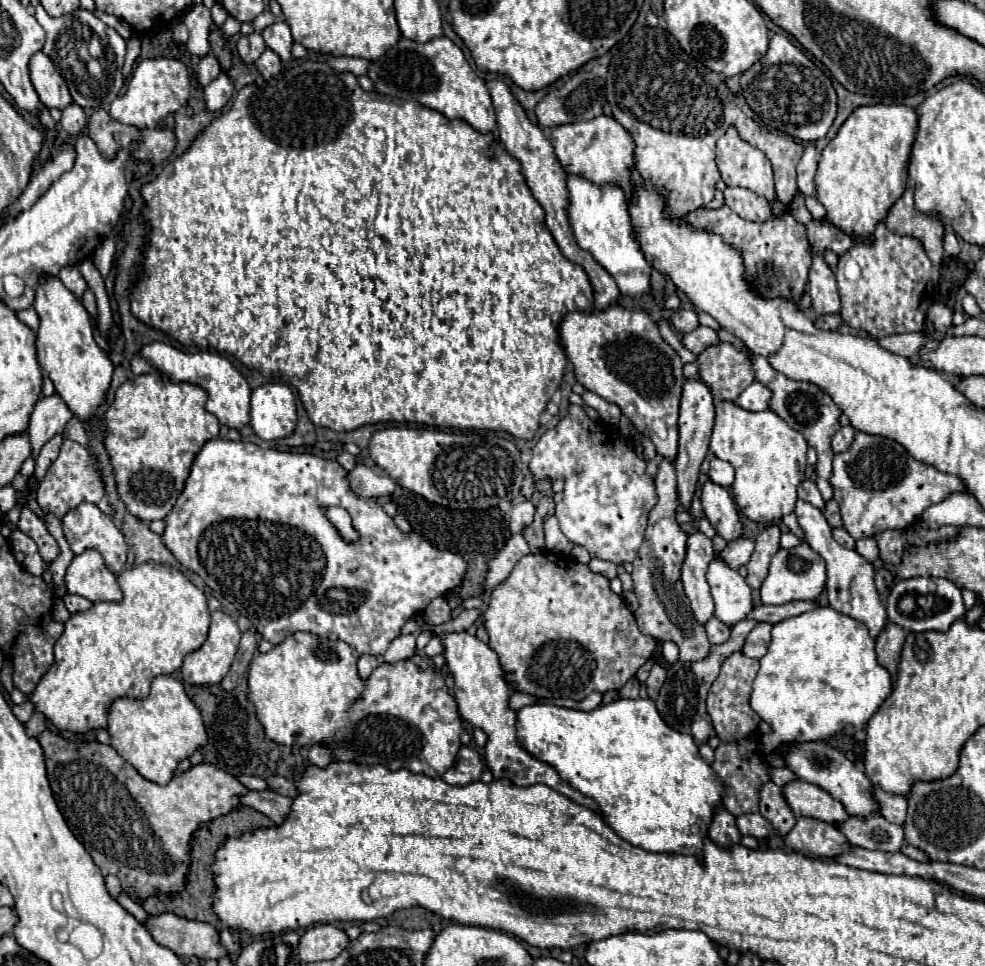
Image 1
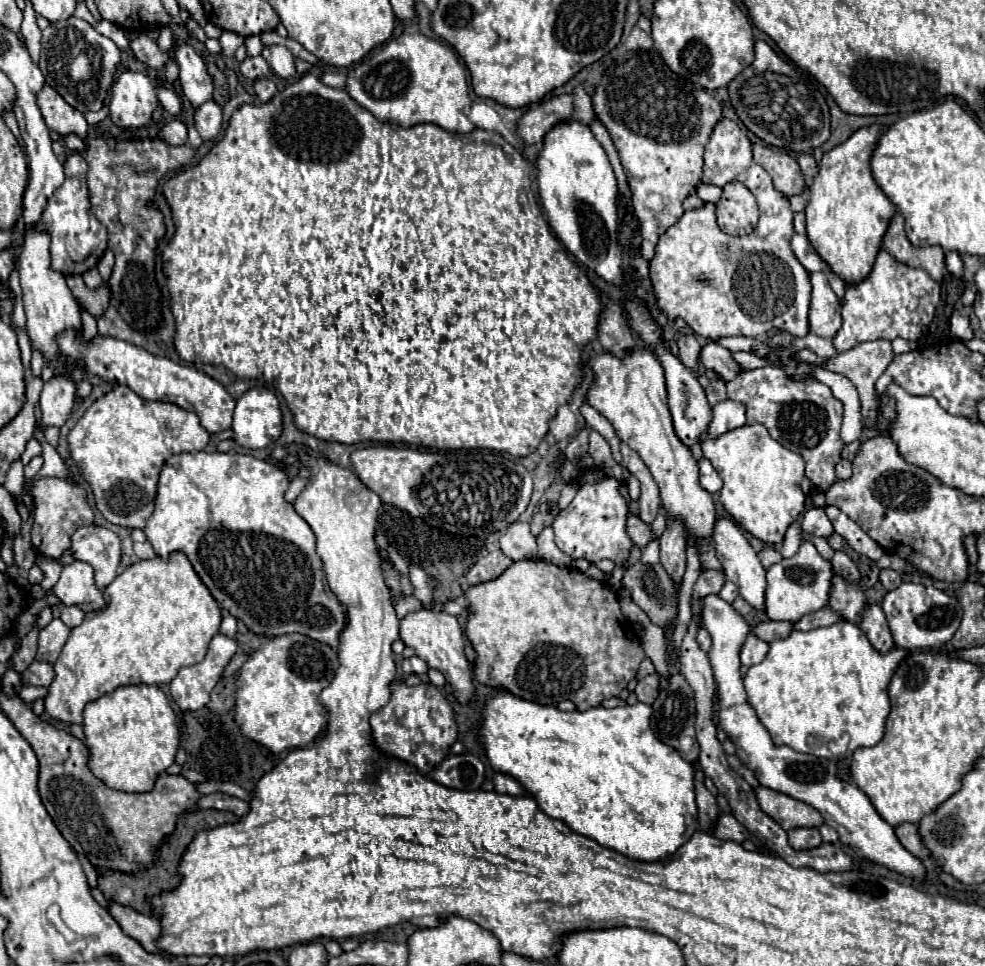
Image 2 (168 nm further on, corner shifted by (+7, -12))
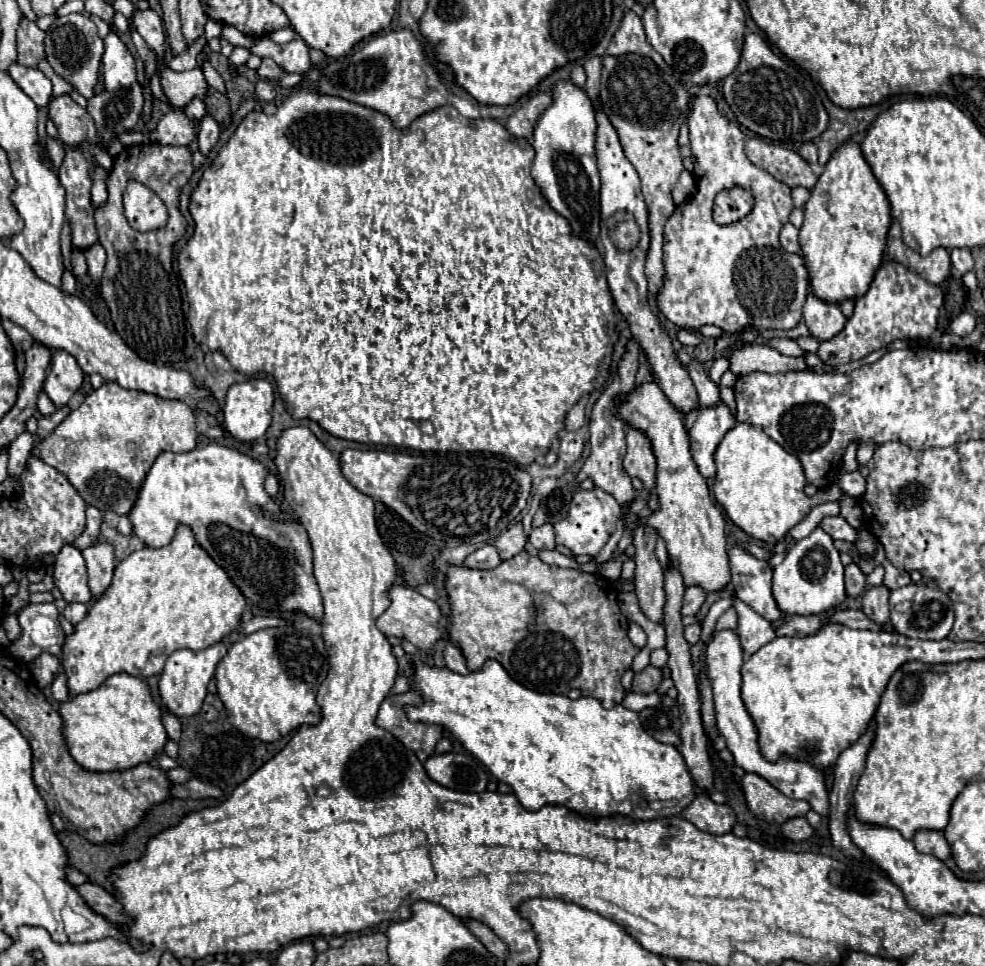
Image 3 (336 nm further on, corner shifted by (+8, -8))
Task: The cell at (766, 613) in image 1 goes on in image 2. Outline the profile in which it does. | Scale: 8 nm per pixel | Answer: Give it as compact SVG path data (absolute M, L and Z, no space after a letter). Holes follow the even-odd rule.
M827 607L815 611L815 613L809 613L809 615L803 615L799 621L793 623L793 629L799 629L799 631L811 631L811 629L817 629L817 627L827 627L827 625L833 625L835 621L841 621L841 617L833 611L829 611Z

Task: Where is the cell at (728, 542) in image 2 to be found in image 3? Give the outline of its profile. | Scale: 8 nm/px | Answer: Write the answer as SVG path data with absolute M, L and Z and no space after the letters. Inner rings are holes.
M730 549L730 573L736 597L750 605L758 615L768 621L778 621L784 613L778 609L772 595L772 567L740 549Z

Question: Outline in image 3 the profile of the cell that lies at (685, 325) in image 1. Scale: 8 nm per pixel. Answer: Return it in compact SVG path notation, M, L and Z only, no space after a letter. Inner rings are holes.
M692 361L692 363L690 363L688 373L690 373L692 383L694 383L694 387L696 387L700 407L716 407L716 405L722 403L722 401L720 401L720 387L718 387L718 383L714 383L714 381L704 373L704 367L702 367L698 361Z

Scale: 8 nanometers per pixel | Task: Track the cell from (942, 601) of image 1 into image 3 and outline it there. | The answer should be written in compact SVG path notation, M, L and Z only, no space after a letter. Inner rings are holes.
M910 583L908 587L900 587L890 593L890 621L900 635L940 641L940 639L946 639L952 629L954 611L948 595L944 595L942 591L934 587L922 589L920 585Z

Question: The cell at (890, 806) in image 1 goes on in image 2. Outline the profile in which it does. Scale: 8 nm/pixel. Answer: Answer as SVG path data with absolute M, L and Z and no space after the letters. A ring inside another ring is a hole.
M899 823L895 827L895 835L897 835L899 843L915 857L919 857L919 859L929 857L929 851L925 851L925 847L921 847L921 839L917 839L917 827L913 823Z

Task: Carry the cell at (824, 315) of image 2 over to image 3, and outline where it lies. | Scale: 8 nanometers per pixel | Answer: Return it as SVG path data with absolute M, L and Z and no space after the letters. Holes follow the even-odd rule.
M810 293L804 303L804 323L814 339L828 341L844 329L846 317L836 303L820 301Z

